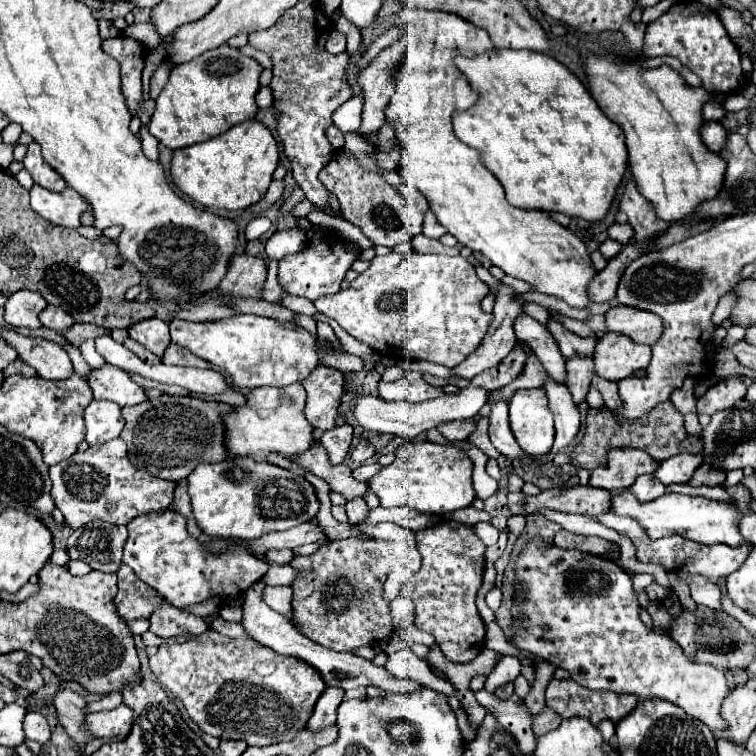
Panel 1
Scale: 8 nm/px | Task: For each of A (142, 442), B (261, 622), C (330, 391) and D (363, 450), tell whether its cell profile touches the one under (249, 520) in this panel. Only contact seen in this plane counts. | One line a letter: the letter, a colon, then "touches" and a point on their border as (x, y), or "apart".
A: touches (206, 462)
B: apart
C: apart
D: apart

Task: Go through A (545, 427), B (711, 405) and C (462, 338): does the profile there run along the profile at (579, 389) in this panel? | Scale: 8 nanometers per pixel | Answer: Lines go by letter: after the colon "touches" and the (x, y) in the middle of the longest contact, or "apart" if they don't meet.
A: apart
B: apart
C: apart

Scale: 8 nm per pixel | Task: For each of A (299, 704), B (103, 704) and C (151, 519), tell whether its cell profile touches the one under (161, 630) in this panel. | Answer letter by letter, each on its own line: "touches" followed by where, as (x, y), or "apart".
A: touches (201, 633)
B: apart
C: touches (174, 605)

